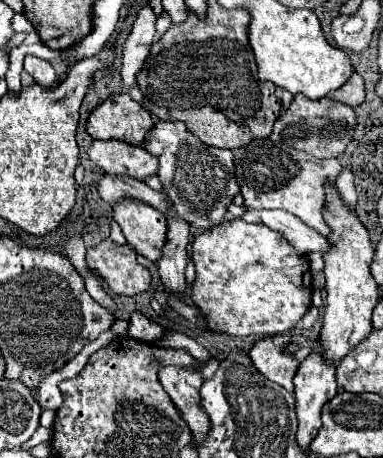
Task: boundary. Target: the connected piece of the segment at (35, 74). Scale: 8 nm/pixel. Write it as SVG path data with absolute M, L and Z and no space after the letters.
M25 55L25 71L35 79L35 83L39 83L45 89L53 89L57 87L57 73L51 67L49 61L43 61L35 55Z

